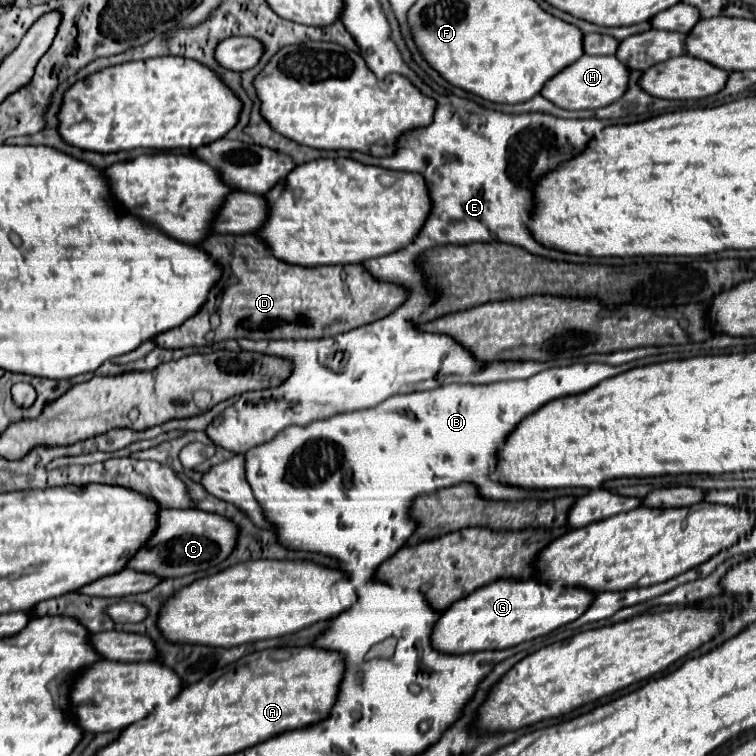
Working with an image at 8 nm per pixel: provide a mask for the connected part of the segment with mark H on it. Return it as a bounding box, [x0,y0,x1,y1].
[540,55,630,109]

